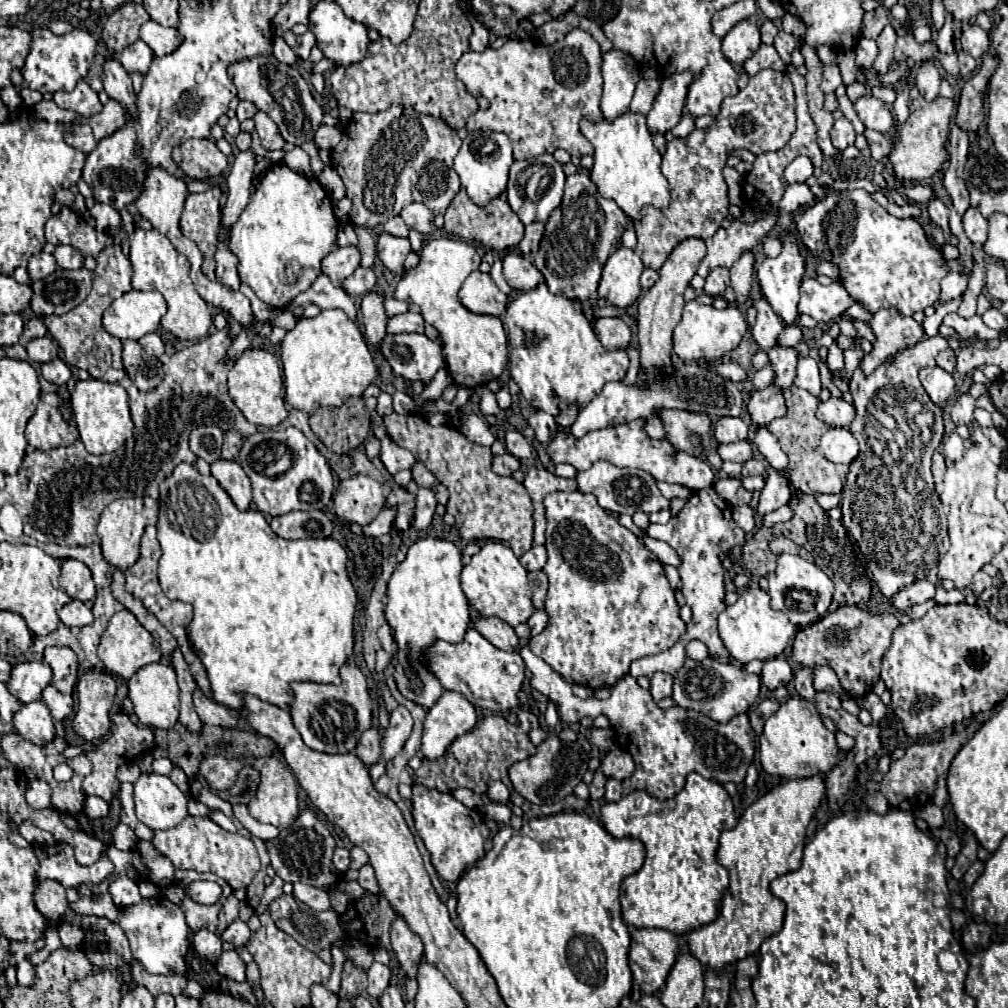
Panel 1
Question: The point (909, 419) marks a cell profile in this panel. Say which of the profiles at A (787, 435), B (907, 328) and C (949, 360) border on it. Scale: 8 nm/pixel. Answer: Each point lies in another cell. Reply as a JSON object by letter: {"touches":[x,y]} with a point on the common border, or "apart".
{"A":{"touches":[844,479]},"B":{"touches":[890,359]},"C":{"touches":[938,353]}}

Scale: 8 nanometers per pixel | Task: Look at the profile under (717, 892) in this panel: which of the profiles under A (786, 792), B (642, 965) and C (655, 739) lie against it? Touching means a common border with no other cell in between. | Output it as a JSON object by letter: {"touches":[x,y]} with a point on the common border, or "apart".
{"A":{"touches":[727,873]},"B":{"touches":[656,927]},"C":{"touches":[678,791]}}

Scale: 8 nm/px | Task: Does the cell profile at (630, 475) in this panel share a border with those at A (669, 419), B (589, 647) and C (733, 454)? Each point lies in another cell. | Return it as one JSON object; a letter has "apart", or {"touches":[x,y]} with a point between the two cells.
{"A":"apart","B":{"touches":[597,501]},"C":"apart"}

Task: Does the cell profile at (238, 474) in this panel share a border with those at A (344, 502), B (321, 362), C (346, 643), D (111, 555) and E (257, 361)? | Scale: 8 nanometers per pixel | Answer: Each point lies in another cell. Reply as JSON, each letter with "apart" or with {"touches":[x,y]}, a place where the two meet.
{"A":"apart","B":"apart","C":{"touches":[229,495]},"D":"apart","E":"apart"}

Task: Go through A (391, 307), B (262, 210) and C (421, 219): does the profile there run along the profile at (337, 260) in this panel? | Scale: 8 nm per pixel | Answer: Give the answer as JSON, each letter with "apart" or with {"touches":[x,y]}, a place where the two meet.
{"A":"apart","B":{"touches":[324,257]},"C":"apart"}

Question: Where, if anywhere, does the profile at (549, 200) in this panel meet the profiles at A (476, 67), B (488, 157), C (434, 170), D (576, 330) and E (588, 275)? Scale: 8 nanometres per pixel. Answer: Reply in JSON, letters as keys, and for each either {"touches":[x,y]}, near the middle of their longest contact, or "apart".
{"A":{"touches":[534,157]},"B":{"touches":[508,178]},"C":"apart","D":"apart","E":{"touches":[561,200]}}

